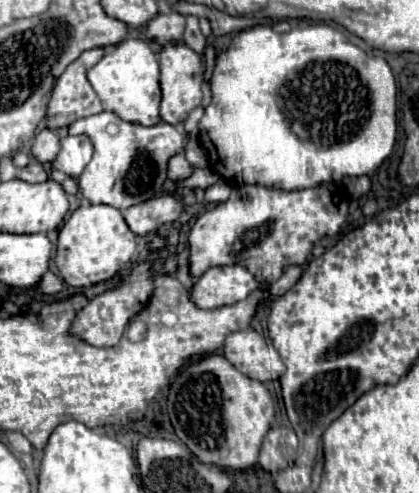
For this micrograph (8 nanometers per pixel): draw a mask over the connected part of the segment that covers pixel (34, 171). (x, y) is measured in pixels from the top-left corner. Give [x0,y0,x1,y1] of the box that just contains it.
[18,160,48,182]

